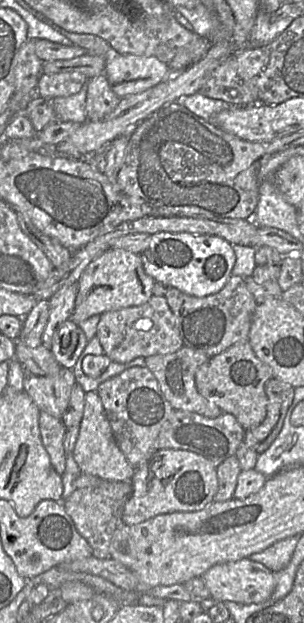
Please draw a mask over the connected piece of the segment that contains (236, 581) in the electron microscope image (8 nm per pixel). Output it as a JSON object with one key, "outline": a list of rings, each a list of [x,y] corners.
{"outline":[[[249,558],[216,564],[207,570],[201,578],[210,592],[210,598],[216,602],[260,604],[268,601],[276,588],[275,573],[263,564]]]}

